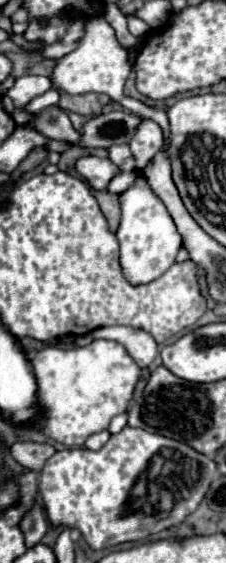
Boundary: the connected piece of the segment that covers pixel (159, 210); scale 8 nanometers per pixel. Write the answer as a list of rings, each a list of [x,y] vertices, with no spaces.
[[[141,172],[131,184],[131,188],[119,194],[119,206],[121,206],[121,222],[117,230],[117,240],[121,246],[123,274],[131,284],[147,284],[171,268],[183,240],[165,204],[159,200],[159,196],[155,196],[151,186],[147,184],[147,178]]]

